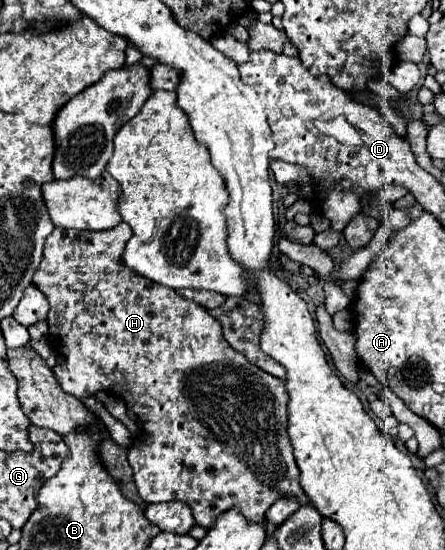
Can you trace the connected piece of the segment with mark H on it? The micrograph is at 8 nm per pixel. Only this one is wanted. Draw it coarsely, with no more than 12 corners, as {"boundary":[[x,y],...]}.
{"boundary":[[130,225],[54,229],[60,387],[122,397],[148,503],[212,529],[312,505],[284,381],[120,265]]}

